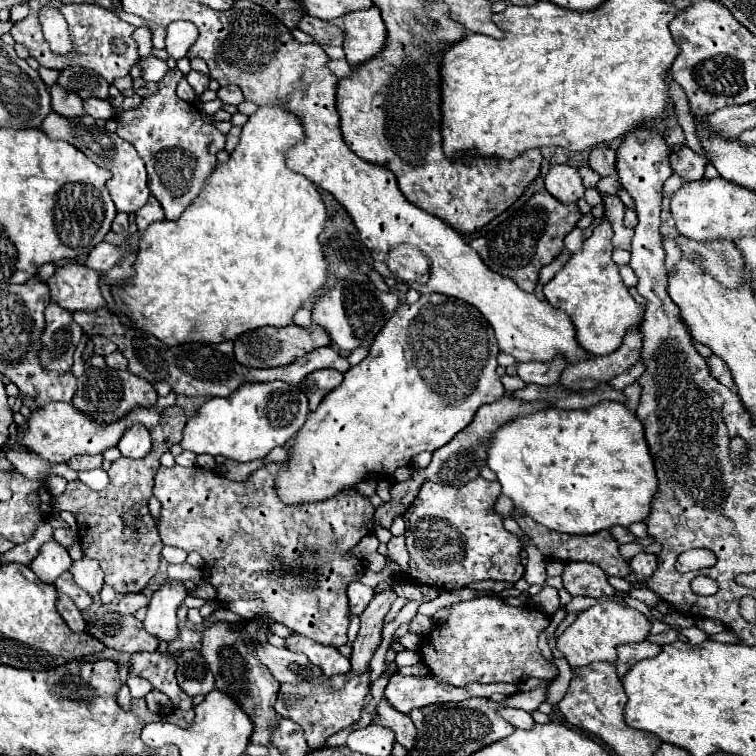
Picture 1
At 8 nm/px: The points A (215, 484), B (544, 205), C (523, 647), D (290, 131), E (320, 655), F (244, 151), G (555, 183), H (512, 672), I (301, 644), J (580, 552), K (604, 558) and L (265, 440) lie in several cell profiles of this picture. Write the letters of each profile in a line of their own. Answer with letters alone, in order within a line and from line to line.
A
B
C H
D F
E I
G
J K
L

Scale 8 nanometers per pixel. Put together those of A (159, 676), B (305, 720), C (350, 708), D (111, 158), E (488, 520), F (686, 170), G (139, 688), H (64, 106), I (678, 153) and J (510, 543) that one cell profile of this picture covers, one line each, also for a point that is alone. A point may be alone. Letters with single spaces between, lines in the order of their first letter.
A
B C
D
E J
F I
G
H

